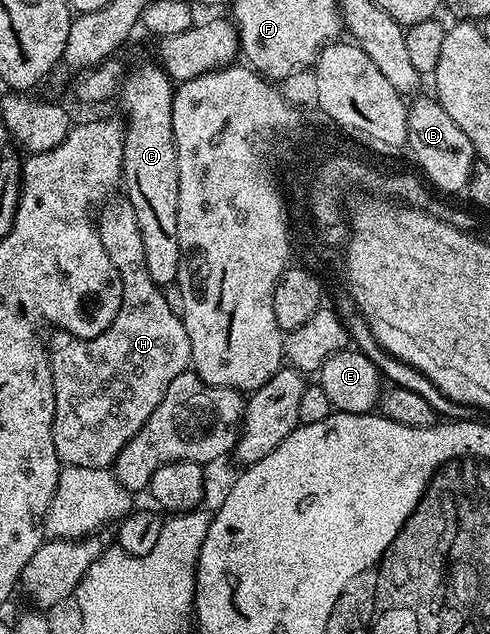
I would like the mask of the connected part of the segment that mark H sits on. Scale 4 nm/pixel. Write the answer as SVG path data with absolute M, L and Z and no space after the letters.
M127 198L116 199L109 199L99 209L98 231L102 238L102 246L106 246L106 254L110 254L110 262L114 262L114 266L120 269L120 277L122 278L122 306L118 310L114 322L110 322L110 326L106 330L89 335L87 338L81 338L79 335L71 332L56 330L53 331L53 336L49 335L46 340L48 361L50 362L52 381L54 382L54 422L52 423L54 450L58 454L61 465L64 466L111 469L116 463L122 446L126 446L126 442L130 442L130 438L134 438L134 434L138 434L138 430L142 430L146 418L150 418L150 414L154 414L154 409L158 406L158 402L162 402L166 390L170 390L170 382L174 382L174 378L178 378L178 374L189 371L192 363L190 338L186 334L186 326L184 325L181 313L177 311L174 304L174 309L172 309L171 302L164 297L165 289L161 285L156 284L154 278L150 278L150 270L146 268L146 250L142 246L142 230L138 226L138 214L134 214L134 206L130 206Z

